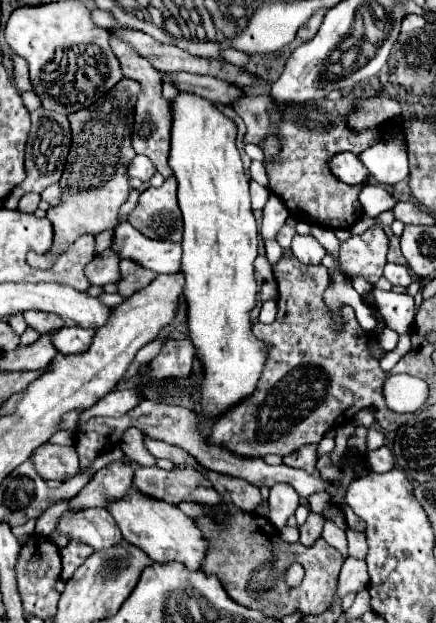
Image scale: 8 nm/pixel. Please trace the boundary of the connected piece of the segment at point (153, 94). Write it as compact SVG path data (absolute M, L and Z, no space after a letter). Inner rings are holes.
M111 34L111 48L121 65L123 76L129 80L135 80L141 84L141 94L137 96L137 104L135 104L135 124L133 124L133 150L137 154L143 154L147 158L151 158L151 162L155 164L157 172L163 178L169 178L173 172L167 164L167 156L169 156L169 126L171 126L171 110L169 110L169 102L167 98L161 96L161 72L157 70L145 60L145 58L137 54L137 50L133 50L133 46L129 46L129 42L121 42L121 38Z

